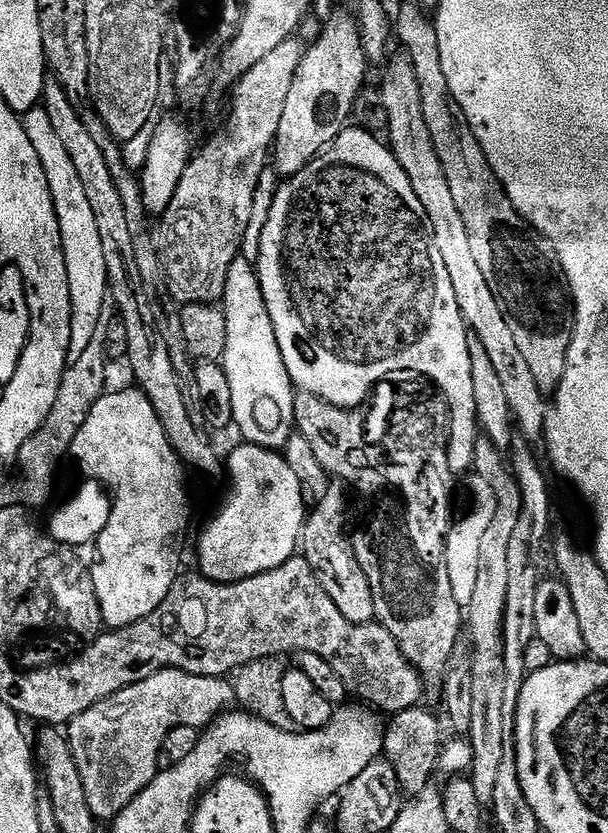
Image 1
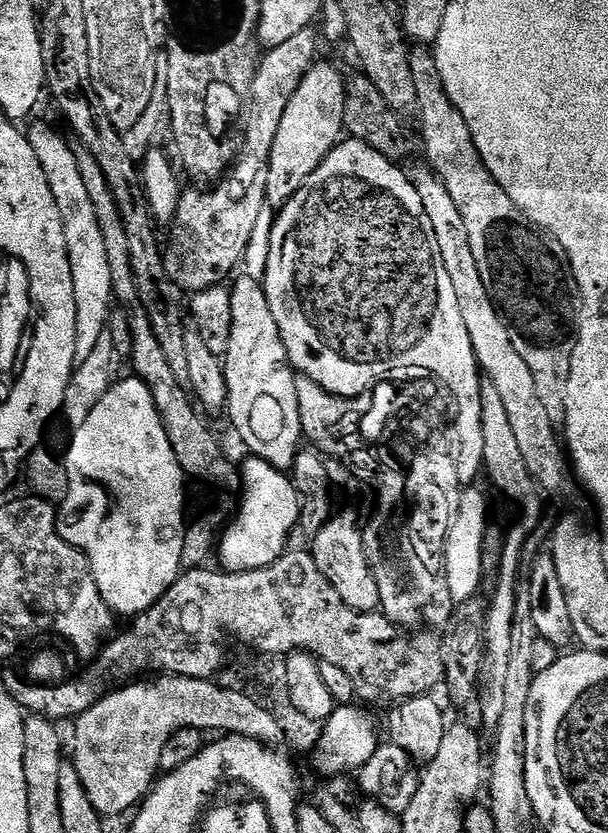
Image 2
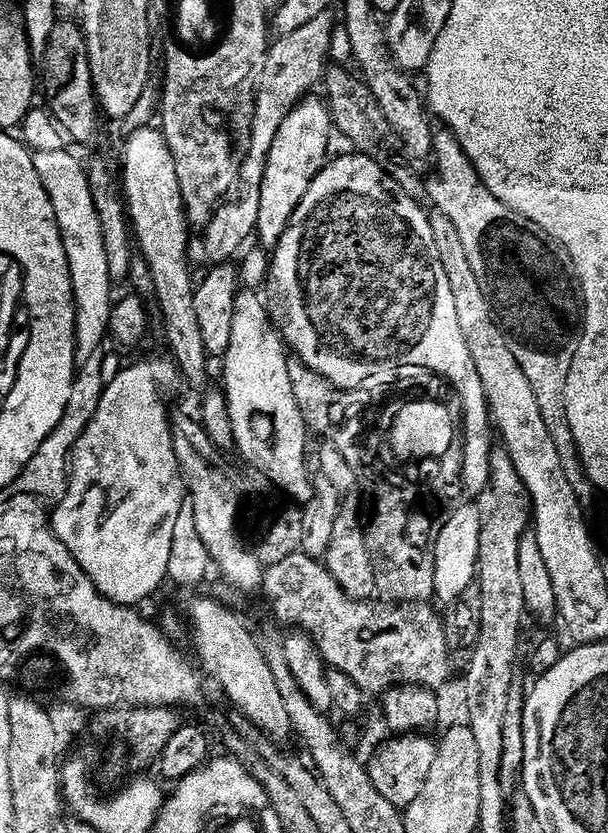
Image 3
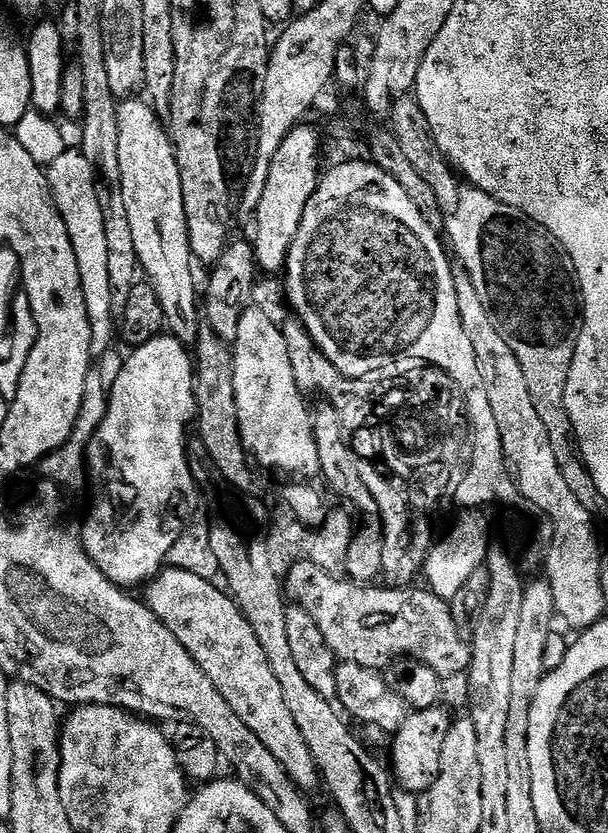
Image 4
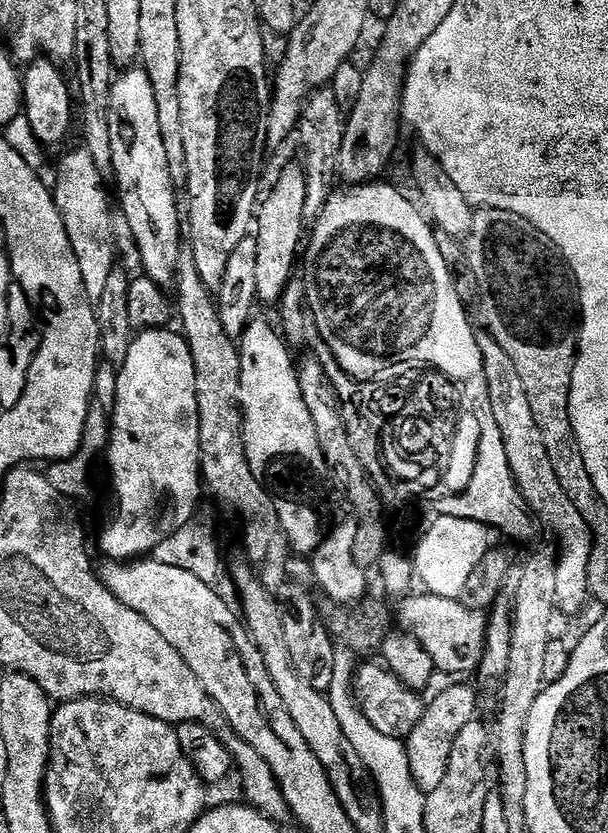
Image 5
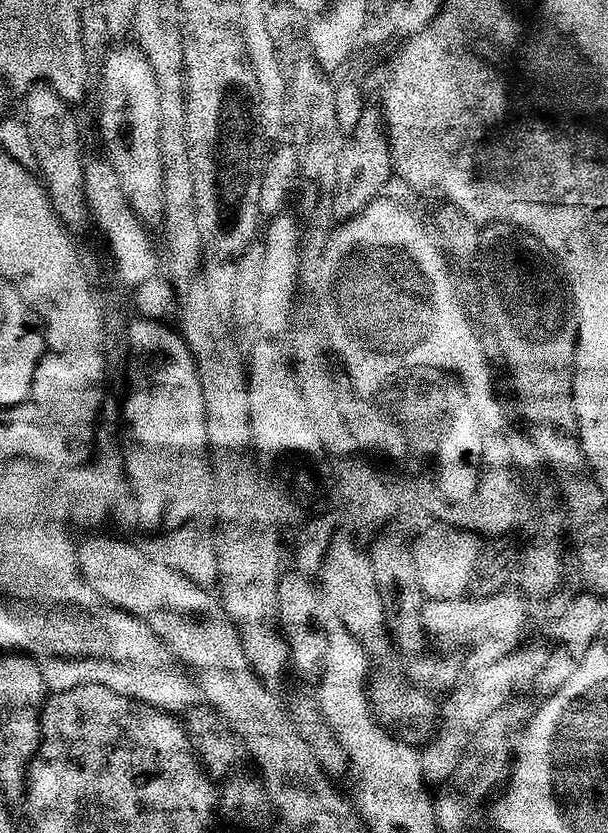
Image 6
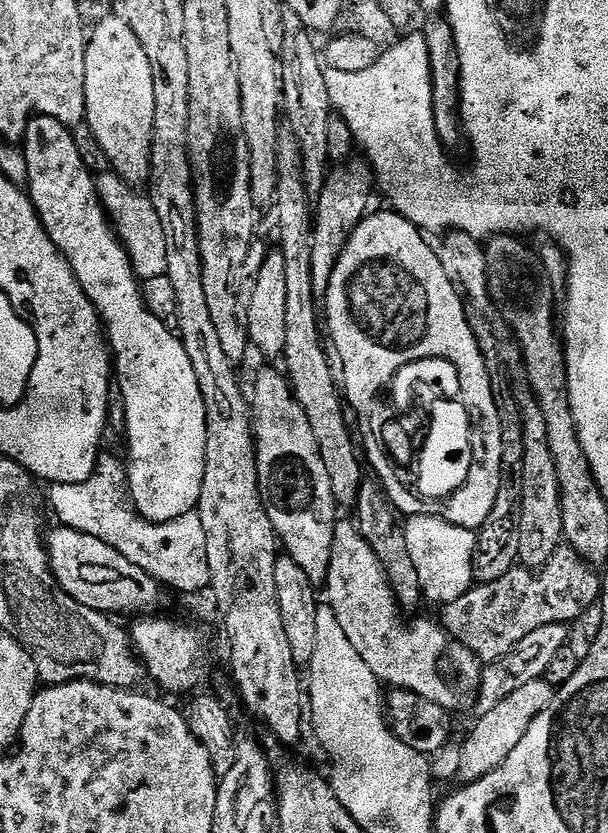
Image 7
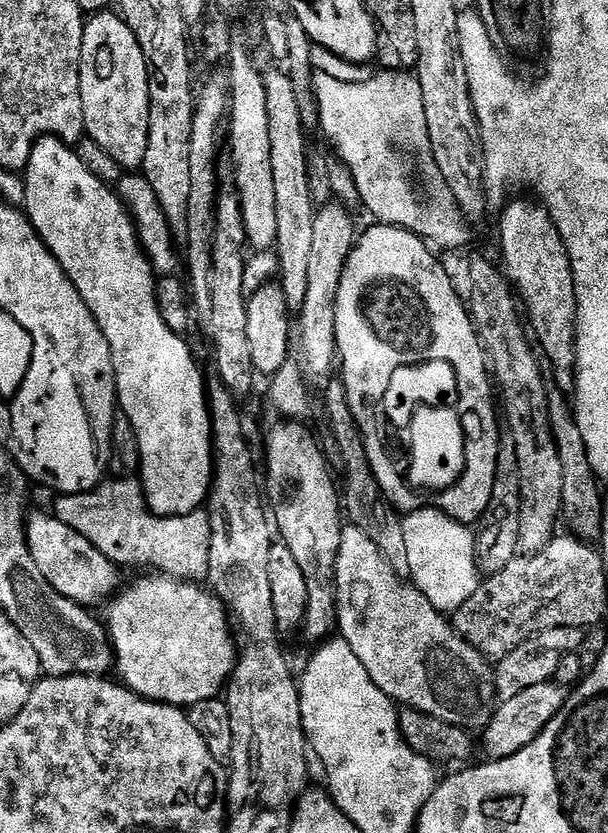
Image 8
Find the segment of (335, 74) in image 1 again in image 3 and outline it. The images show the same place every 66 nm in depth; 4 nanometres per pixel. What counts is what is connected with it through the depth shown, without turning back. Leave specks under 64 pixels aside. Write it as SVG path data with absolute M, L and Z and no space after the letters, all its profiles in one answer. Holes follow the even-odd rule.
M309 95L296 105L296 109L282 122L274 146L270 146L270 158L266 158L266 174L262 178L262 202L258 206L256 232L263 247L275 250L278 246L294 210L307 201L313 191L312 183L317 183L320 172L329 159L328 147L334 137L332 111L329 105Z

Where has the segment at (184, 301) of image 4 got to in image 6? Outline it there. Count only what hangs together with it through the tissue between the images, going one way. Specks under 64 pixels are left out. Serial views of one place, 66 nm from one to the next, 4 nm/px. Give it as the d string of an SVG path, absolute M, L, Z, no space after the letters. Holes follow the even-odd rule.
M135 47L132 48L124 48L121 52L112 50L107 53L106 59L108 58L108 61L104 64L104 85L100 88L100 132L104 135L105 142L108 143L107 159L120 176L120 181L122 186L125 187L125 192L129 196L132 208L143 221L151 222L151 220L156 220L156 222L160 222L164 219L164 167L162 166L162 150L160 149L160 95L158 94L158 82L156 81L154 70L150 66L150 62L145 58L144 53Z

